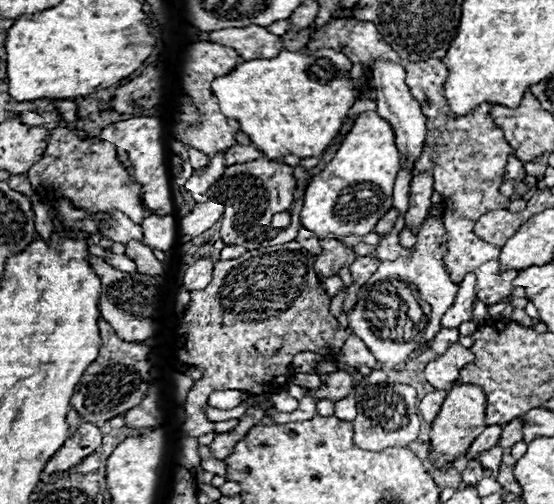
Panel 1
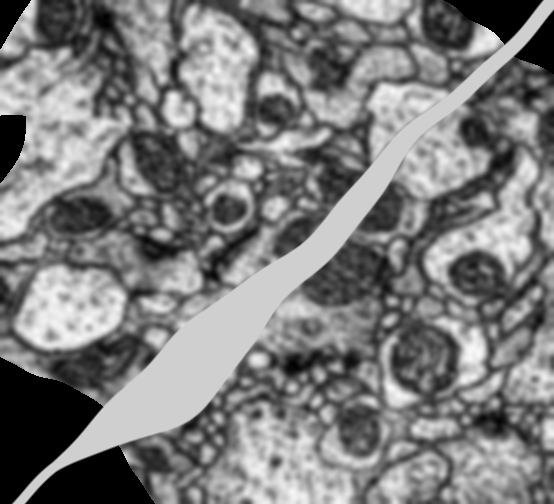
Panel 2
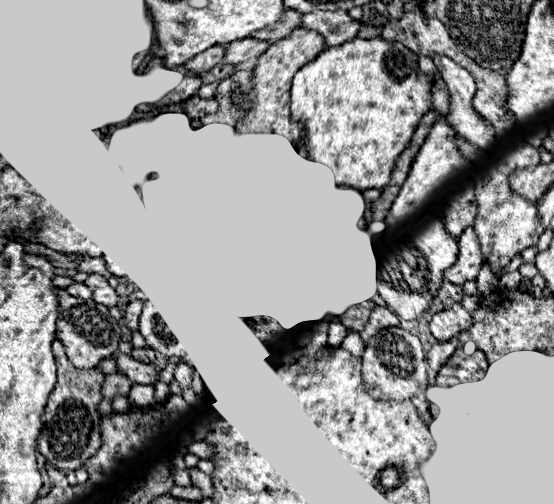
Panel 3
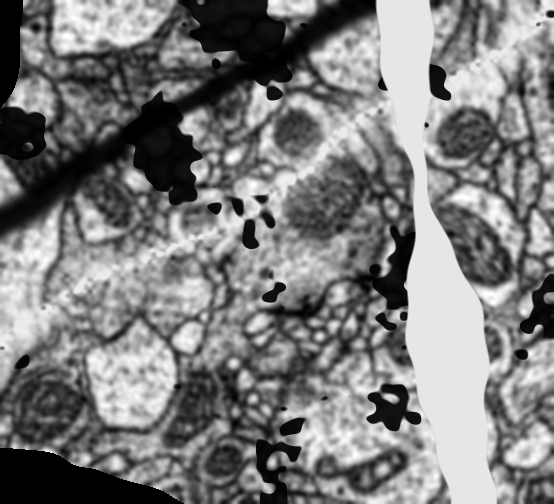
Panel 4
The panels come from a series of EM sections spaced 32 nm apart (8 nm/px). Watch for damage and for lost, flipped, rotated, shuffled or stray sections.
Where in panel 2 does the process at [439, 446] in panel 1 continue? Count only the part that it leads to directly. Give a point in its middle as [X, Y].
[414, 481]

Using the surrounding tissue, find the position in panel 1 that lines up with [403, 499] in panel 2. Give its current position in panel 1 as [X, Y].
[460, 442]

